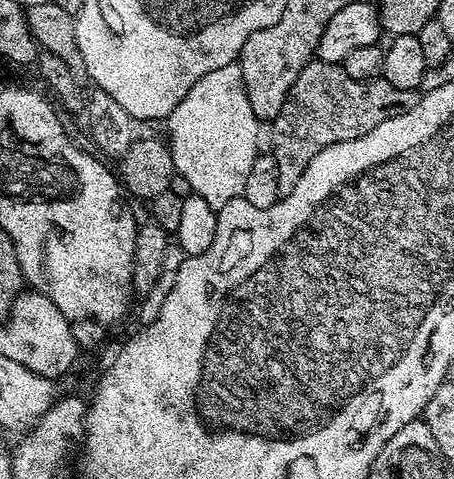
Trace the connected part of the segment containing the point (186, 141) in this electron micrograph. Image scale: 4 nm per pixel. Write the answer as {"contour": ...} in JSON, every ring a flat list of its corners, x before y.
{"contour":[[237,63,212,70,180,98,176,110,168,118,168,143,174,171,184,174,194,195,204,198,214,209,239,199,244,182,252,170,252,162,260,154,258,128,260,121,252,114,248,90,244,90,244,74]]}

